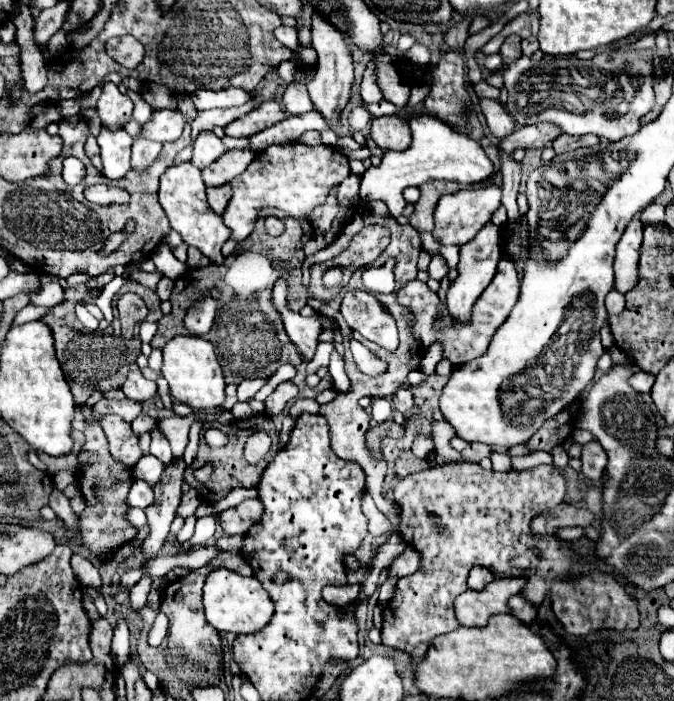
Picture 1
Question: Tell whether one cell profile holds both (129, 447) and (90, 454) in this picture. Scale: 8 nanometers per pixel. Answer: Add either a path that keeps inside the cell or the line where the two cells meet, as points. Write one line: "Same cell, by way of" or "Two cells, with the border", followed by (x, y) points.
Two cells, with the border (131, 424), (113, 414), (105, 415), (100, 420), (103, 433), (105, 433), (107, 441), (109, 441), (111, 455), (121, 463), (132, 468)

